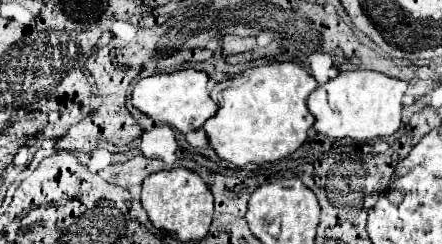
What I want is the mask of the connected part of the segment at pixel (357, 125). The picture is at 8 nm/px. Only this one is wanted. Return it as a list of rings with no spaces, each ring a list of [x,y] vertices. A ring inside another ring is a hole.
[[[343,71],[309,95],[307,107],[315,117],[313,127],[317,133],[335,139],[353,137],[355,141],[373,141],[379,137],[389,137],[401,127],[403,95],[407,85],[407,81],[379,71]]]

